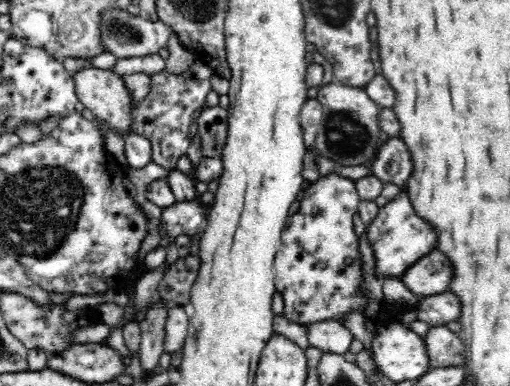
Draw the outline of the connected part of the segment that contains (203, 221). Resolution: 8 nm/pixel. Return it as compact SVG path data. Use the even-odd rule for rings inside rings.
M198 199L192 201L176 201L166 206L161 213L161 225L166 230L164 241L167 247L180 235L196 235L203 233L209 224L205 206Z

